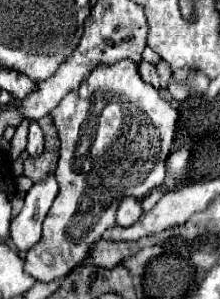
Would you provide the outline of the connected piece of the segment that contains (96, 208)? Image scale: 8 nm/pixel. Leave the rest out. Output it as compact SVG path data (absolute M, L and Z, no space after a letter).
M131 61L95 67L85 83L81 83L77 91L71 91L51 115L61 139L61 157L55 171L59 195L45 217L41 241L31 247L25 257L25 273L41 283L63 279L89 257L89 247L115 225L113 219L123 197L129 195L143 199L147 193L165 183L165 159L169 157L177 137L179 121L179 111L169 101L163 101L157 89L137 75L137 65Z

